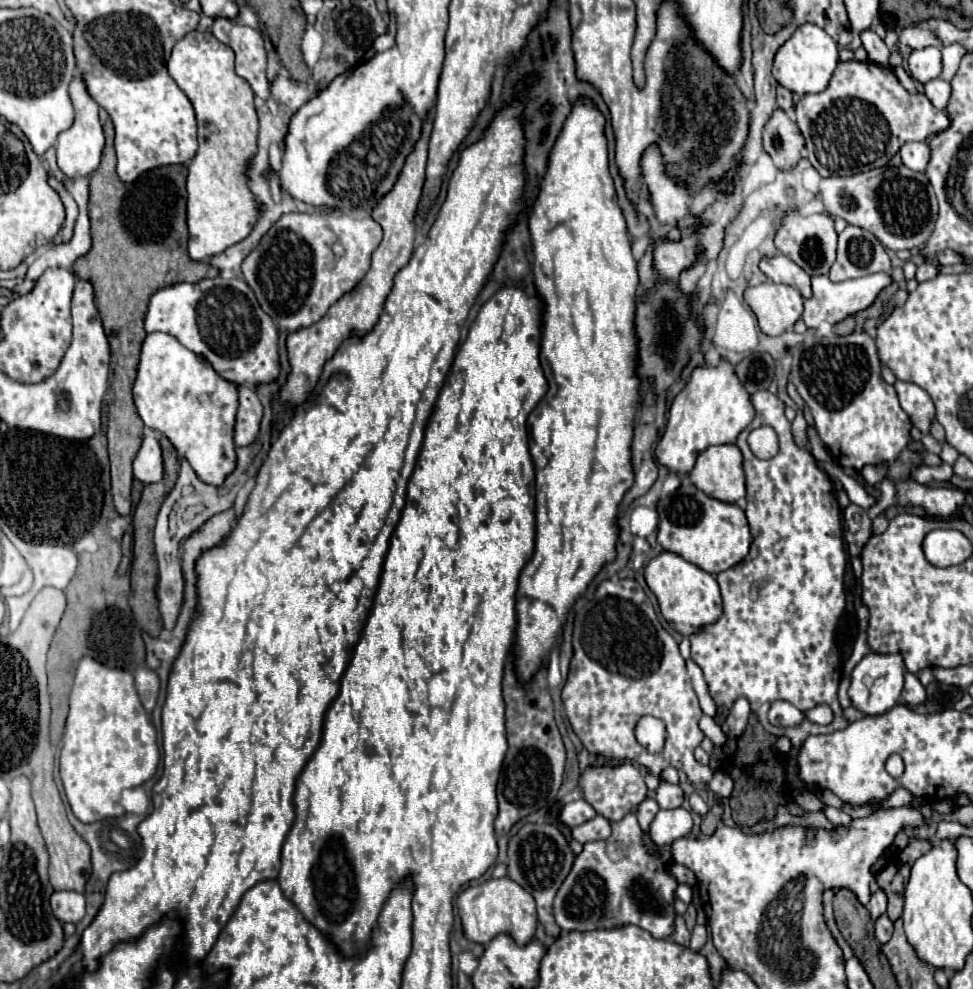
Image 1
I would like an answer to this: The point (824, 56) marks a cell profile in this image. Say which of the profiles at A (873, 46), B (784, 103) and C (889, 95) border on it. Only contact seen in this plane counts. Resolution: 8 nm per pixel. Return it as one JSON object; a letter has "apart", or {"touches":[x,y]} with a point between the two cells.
{"A":"apart","B":{"touches":[787,89]},"C":{"touches":[823,89]}}

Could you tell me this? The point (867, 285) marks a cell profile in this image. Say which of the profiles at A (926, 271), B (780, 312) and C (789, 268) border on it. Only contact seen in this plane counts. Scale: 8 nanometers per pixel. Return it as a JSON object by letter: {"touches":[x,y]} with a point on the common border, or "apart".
{"A":"apart","B":{"touches":[803,308]},"C":{"touches":[811,289]}}

